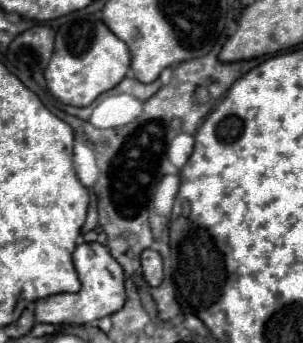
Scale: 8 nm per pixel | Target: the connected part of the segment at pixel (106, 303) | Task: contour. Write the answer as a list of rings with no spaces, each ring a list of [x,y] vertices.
[[[99,242],[81,244],[73,252],[73,264],[77,268],[81,290],[77,294],[55,294],[35,302],[35,320],[43,324],[91,324],[103,316],[111,316],[123,308],[125,294],[125,274],[123,268],[109,254],[107,246]]]

